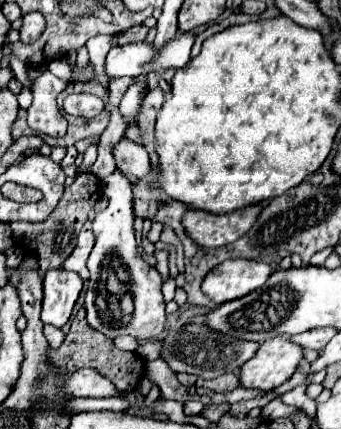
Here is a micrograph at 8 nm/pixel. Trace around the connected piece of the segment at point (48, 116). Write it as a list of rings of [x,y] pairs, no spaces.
[[[43,71],[31,81],[29,89],[33,93],[33,103],[27,109],[27,123],[39,135],[63,137],[67,119],[57,109],[57,95],[67,87],[67,81],[55,77],[51,71]]]

